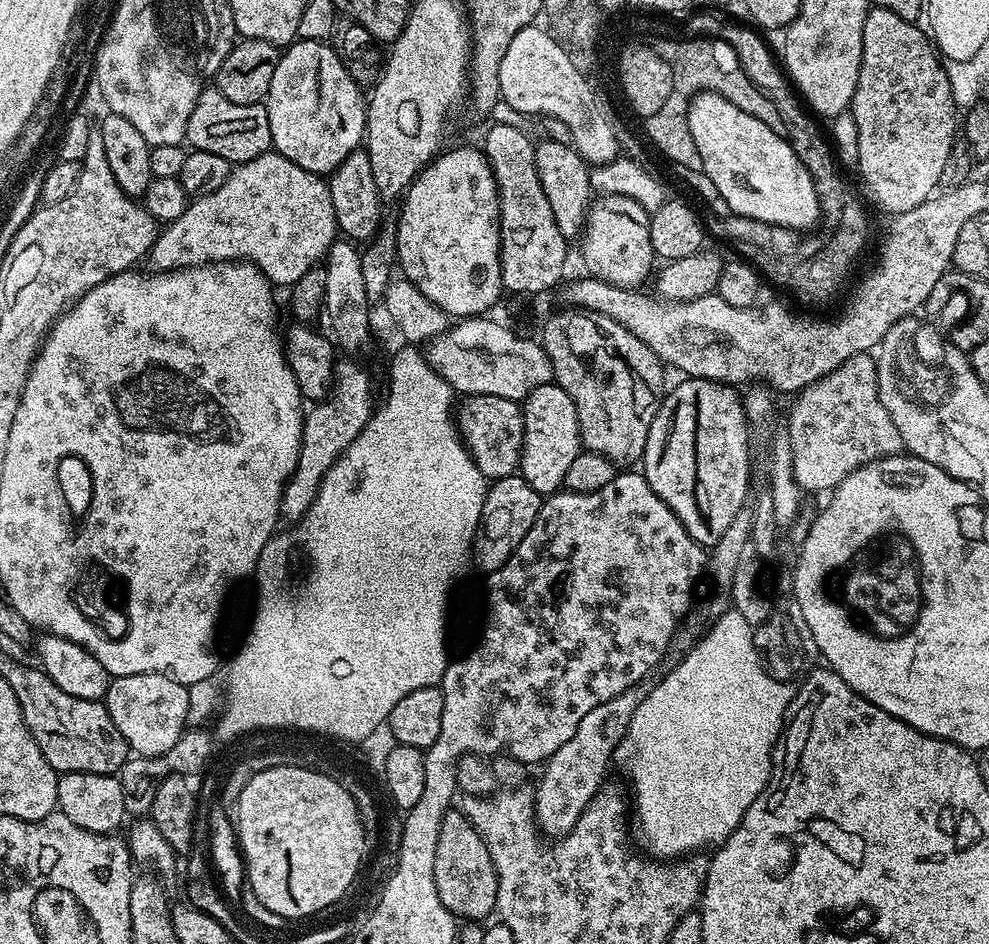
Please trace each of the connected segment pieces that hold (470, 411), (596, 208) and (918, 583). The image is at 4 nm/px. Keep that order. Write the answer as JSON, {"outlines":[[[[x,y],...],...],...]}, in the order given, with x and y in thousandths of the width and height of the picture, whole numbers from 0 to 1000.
{"outlines":[[[[475,419],[468,426],[470,428],[463,432],[463,457],[483,498],[487,498],[490,508],[494,511],[519,503],[526,495],[526,474],[530,463],[530,438],[527,429],[520,424],[498,419]]],[[[607,206],[596,216],[588,247],[590,271],[616,301],[643,307],[655,291],[655,296],[660,291],[656,232],[657,226],[634,209]]],[[[894,559],[894,564],[878,568],[857,593],[849,593],[845,602],[837,602],[837,610],[833,610],[833,631],[837,631],[837,640],[845,640],[845,644],[857,653],[857,661],[861,661],[866,669],[874,669],[874,674],[882,674],[882,678],[890,678],[890,682],[918,678],[918,674],[926,669],[930,653],[934,653],[934,640],[938,640],[938,636],[934,636],[934,589],[930,589],[926,572],[922,572],[914,559]]]]}

